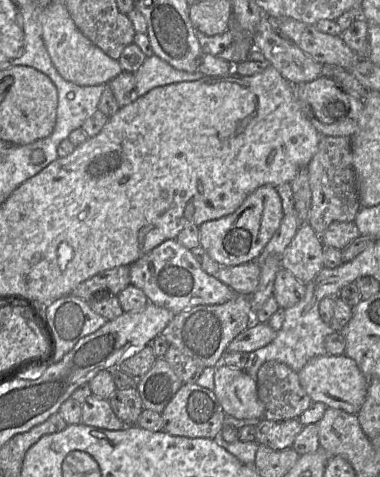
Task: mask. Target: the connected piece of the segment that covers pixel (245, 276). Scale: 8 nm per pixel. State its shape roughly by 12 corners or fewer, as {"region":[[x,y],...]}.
{"region":[[256,261],[221,267],[213,276],[251,297],[259,285]]}

